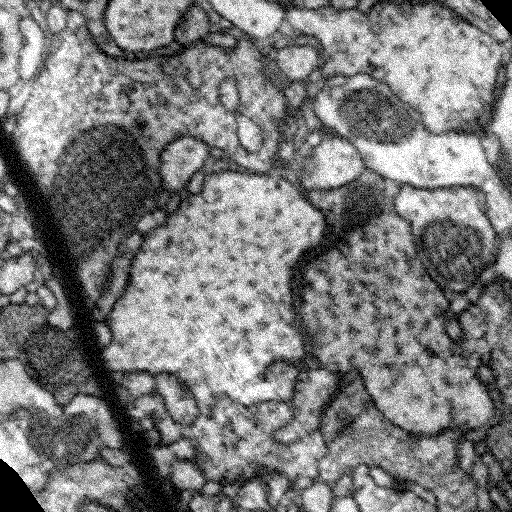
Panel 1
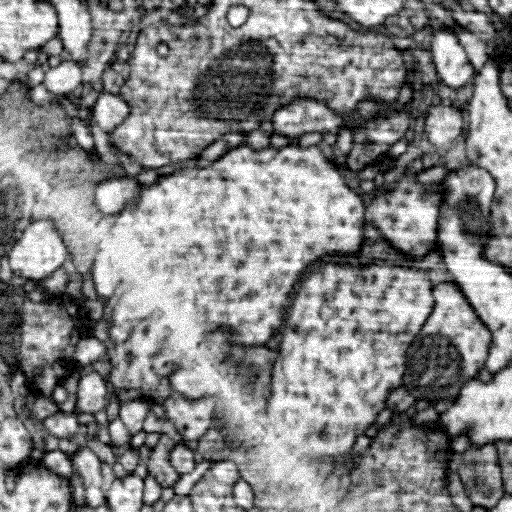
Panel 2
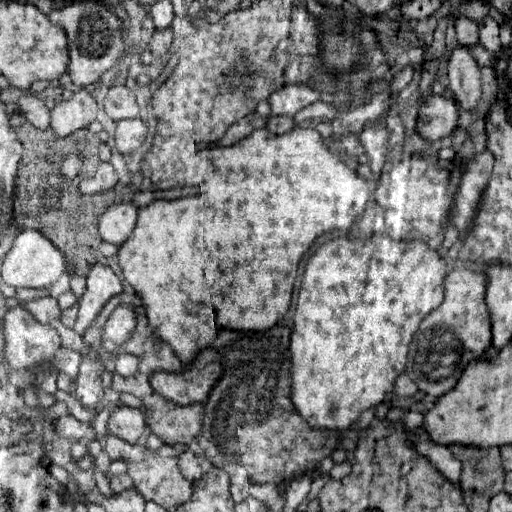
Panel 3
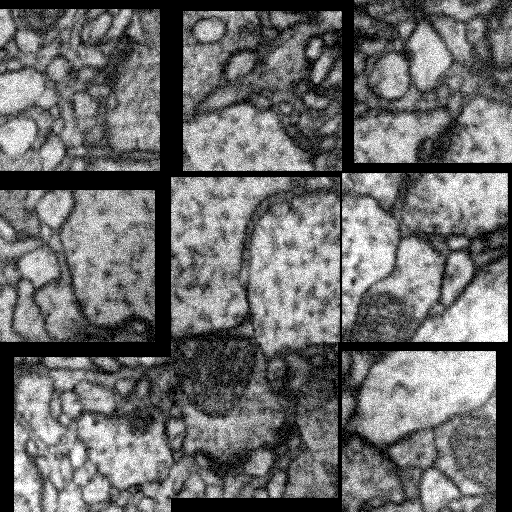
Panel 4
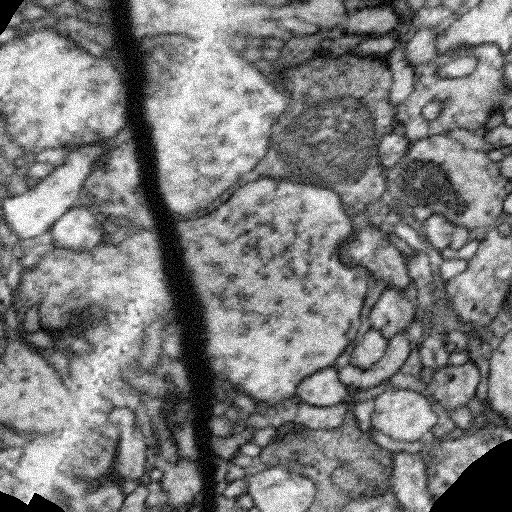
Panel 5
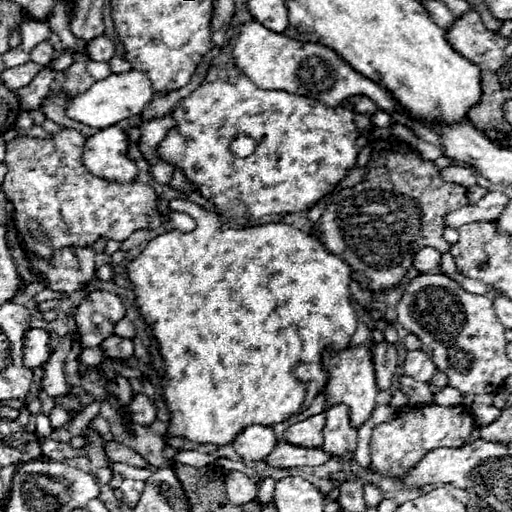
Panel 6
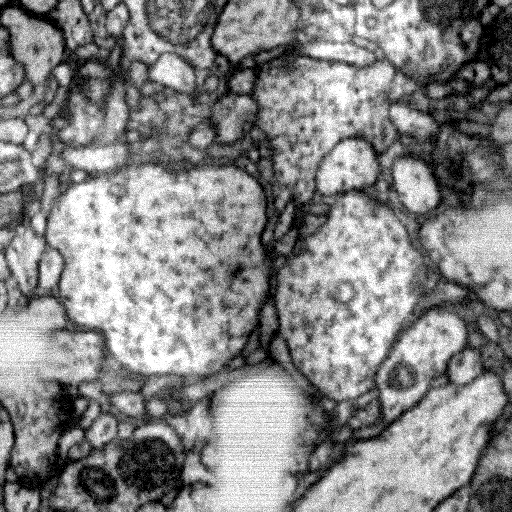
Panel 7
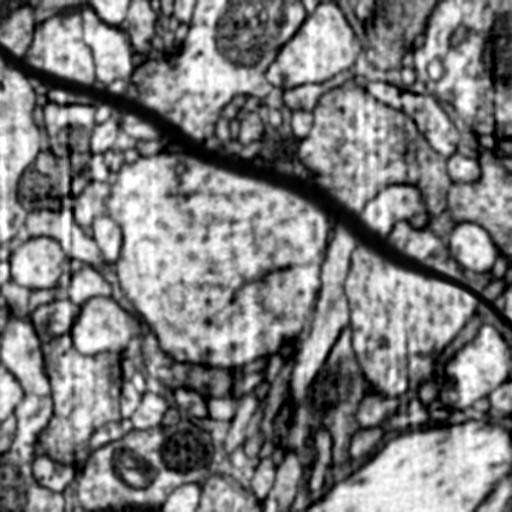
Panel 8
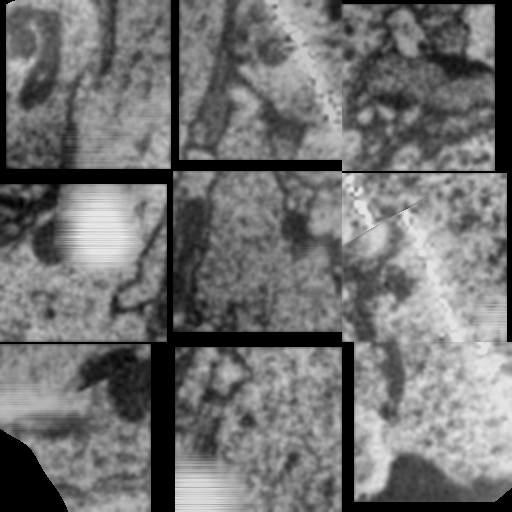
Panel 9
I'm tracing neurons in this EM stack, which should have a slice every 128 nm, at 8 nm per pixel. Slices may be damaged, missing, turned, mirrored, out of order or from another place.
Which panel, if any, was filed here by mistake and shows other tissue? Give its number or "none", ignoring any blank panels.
9

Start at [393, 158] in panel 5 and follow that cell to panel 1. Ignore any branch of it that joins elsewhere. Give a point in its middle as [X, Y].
[317, 499]

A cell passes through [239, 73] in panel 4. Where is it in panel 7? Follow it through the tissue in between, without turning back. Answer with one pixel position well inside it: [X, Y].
[203, 138]

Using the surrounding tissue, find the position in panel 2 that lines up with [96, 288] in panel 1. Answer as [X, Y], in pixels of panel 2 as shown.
[169, 162]

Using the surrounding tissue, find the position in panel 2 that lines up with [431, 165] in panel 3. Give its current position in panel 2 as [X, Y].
[426, 176]

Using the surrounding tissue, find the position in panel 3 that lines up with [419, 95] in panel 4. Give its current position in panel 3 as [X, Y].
[457, 139]

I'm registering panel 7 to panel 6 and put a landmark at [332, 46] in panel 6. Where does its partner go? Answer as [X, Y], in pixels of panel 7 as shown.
[427, 401]

